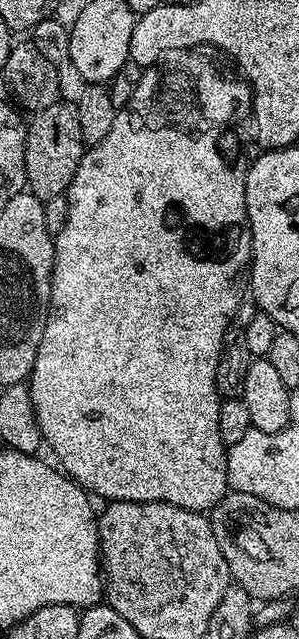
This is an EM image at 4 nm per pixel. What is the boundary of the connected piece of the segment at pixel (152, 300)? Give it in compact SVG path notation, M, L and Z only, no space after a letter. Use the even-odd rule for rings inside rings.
M151 77L134 82L131 110L116 112L109 135L84 152L65 194L67 218L54 234L55 258L51 268L51 303L47 311L41 347L33 359L29 388L36 423L46 448L55 452L58 468L82 489L96 498L113 501L160 501L206 514L229 492L227 455L217 427L220 395L215 386L217 363L225 331L232 328L238 307L245 300L245 274L251 263L251 224L247 218L247 169L227 162L224 146L197 149L195 141L167 133L167 129L151 129L147 121L147 101L151 101Z

